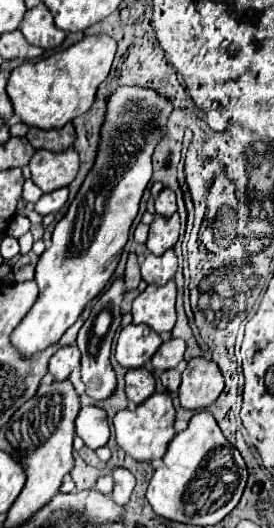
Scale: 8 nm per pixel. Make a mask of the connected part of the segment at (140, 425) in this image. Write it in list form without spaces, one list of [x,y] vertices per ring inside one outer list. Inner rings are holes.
[[[153,393],[147,401],[143,401],[143,405],[137,405],[135,409],[123,409],[115,415],[113,425],[117,445],[137,461],[161,459],[167,451],[169,441],[175,437],[173,423],[175,423],[175,407],[169,393]]]

